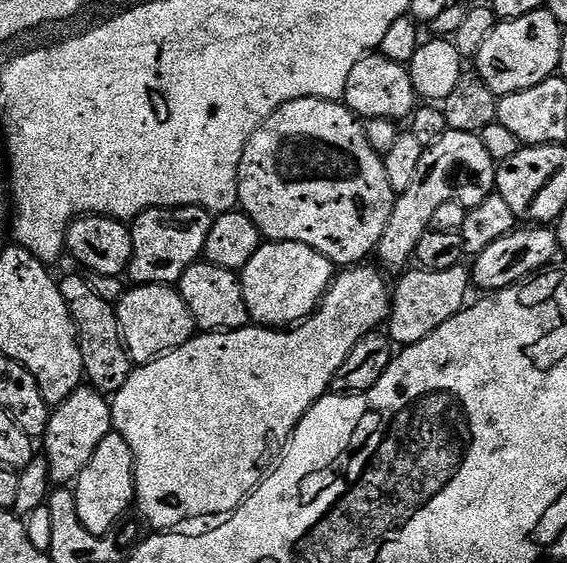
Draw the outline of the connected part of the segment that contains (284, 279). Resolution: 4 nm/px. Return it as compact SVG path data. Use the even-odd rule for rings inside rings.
M298 242L261 243L260 249L242 270L240 285L249 317L257 325L279 329L308 319L320 306L334 279L334 265L318 250Z

